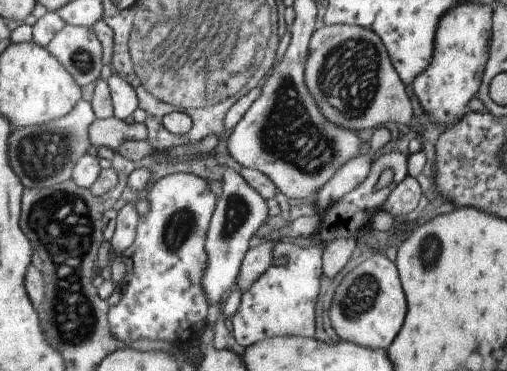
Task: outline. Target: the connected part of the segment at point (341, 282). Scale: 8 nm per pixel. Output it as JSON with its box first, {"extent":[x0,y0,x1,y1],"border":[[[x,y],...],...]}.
{"extent":[326,254,404,351],"border":[[[373,254],[362,263],[349,266],[334,282],[326,303],[330,307],[330,327],[334,333],[342,341],[358,343],[371,350],[386,351],[404,319],[404,292],[396,266],[380,254]]]}

